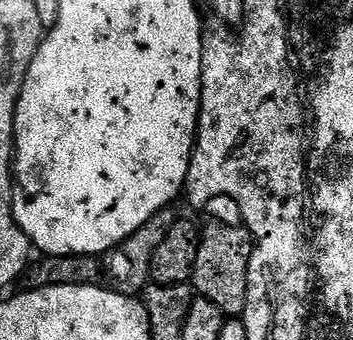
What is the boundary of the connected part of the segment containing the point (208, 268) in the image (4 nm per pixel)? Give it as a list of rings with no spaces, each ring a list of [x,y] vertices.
[[[216,223],[213,227],[204,227],[200,237],[198,249],[198,261],[194,261],[194,269],[190,280],[195,294],[201,299],[214,301],[218,309],[225,317],[243,316],[248,300],[248,270],[250,269],[250,257],[254,246],[254,235],[247,226],[235,227],[232,223]]]

